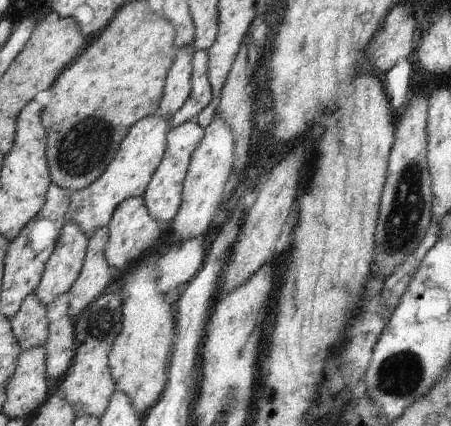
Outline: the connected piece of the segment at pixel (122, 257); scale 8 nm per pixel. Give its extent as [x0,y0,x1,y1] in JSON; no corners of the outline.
[106,196,161,275]

